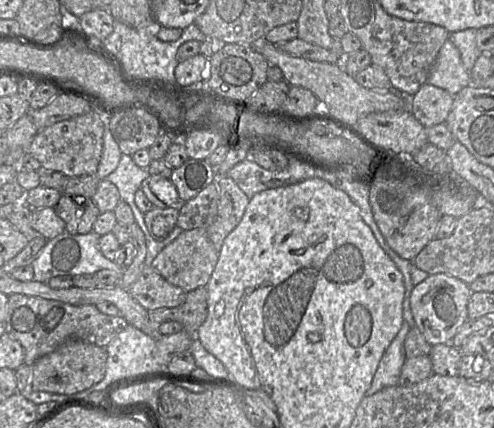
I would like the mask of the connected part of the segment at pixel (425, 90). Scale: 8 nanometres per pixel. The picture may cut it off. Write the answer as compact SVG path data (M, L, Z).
M425 83L410 97L409 111L426 128L445 123L453 101L454 95Z

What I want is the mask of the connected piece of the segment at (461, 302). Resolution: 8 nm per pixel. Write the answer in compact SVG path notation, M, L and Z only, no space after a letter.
M444 273L429 275L410 294L410 309L416 324L430 345L451 343L468 318L467 304L472 291L462 280Z

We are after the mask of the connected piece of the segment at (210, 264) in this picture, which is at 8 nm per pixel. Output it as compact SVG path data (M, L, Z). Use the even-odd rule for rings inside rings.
M203 228L183 230L171 243L154 258L151 267L169 283L186 292L205 286L218 261L218 251Z

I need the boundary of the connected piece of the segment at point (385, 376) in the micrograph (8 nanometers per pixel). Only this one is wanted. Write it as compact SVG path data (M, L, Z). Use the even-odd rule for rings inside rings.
M404 322L383 353L365 396L371 396L385 387L398 385L401 368L406 359L404 341L410 329L411 327Z

